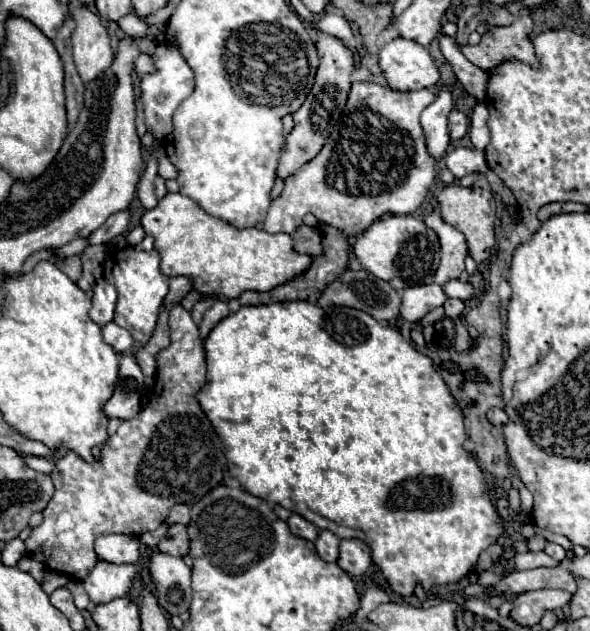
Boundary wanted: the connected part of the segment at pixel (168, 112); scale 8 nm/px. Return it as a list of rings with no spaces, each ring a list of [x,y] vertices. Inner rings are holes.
[[[158,45],[152,53],[152,61],[156,71],[150,75],[144,75],[140,81],[140,97],[144,103],[144,115],[146,115],[146,127],[148,131],[162,141],[166,135],[172,133],[172,115],[180,101],[184,101],[194,91],[194,71],[188,67],[184,57],[176,47]]]

